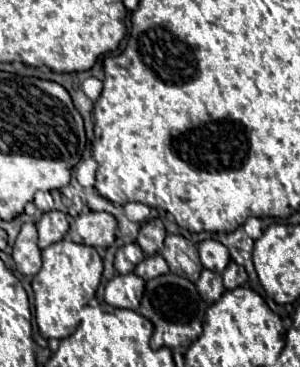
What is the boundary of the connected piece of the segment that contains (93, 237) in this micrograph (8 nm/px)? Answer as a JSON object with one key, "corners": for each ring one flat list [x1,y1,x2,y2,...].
{"corners":[[89,211,89,213,79,213,73,219,69,237,75,243,107,249,115,243,115,231,117,231,117,221,111,213]]}

